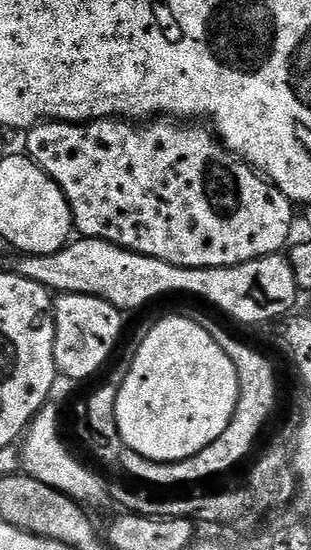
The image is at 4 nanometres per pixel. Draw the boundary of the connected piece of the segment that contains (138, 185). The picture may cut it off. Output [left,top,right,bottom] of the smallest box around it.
[26,118,293,268]

